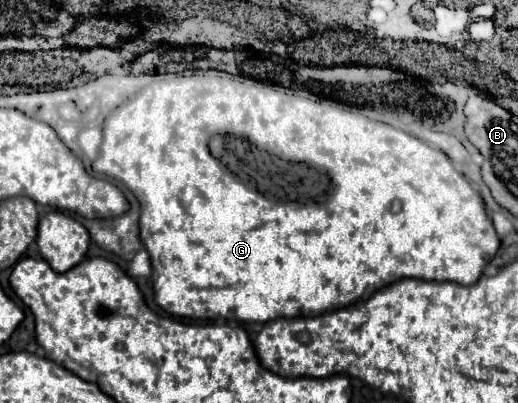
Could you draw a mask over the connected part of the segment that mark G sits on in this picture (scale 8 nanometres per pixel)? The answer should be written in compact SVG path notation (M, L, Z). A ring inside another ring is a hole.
M228 75L172 77L168 81L156 81L144 87L134 99L130 99L128 103L124 103L112 115L106 117L100 155L92 163L92 169L108 177L120 179L138 197L142 205L140 237L152 259L152 283L154 283L156 303L170 315L180 315L190 319L224 317L224 319L266 323L278 317L286 317L286 319L318 317L320 313L342 309L354 305L356 301L368 301L368 297L372 297L376 289L382 289L384 285L392 285L392 281L400 281L404 277L474 285L482 277L490 259L500 249L500 239L490 215L484 209L482 195L470 185L470 181L460 171L454 169L450 157L444 151L420 141L418 137L406 131L400 131L380 121L372 121L364 115L348 113L344 109L332 109L332 105L324 105L320 101L308 101L304 97L272 89L272 85L264 85L256 81L252 85L246 85ZM216 135L224 137L222 141L224 153L218 157L212 153L210 147L210 139ZM302 165L306 167L306 173L294 175L292 169L302 169Z

